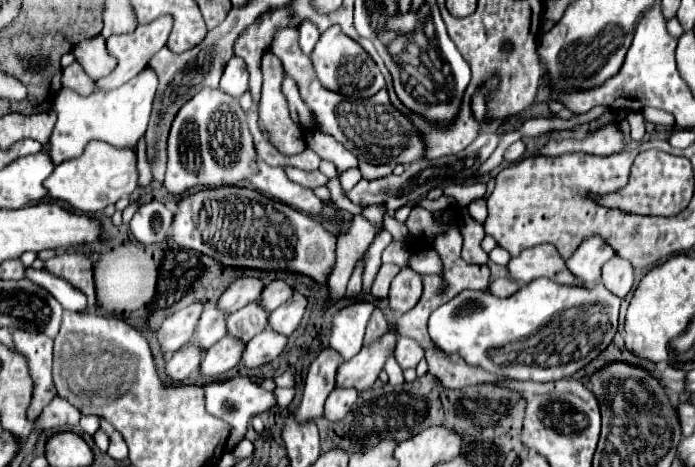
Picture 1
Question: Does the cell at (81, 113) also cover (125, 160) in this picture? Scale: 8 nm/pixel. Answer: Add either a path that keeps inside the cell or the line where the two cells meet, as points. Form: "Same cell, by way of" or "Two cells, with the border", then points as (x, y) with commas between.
Two cells, with the border (55, 167), (66, 160), (81, 157), (86, 146), (94, 140), (107, 142), (116, 148), (130, 149), (136, 152)

